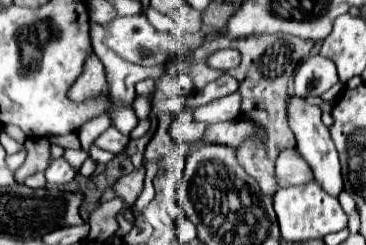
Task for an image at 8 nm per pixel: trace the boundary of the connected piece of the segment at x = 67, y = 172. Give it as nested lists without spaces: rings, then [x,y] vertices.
[[[64,157],[54,159],[54,161],[50,163],[50,167],[46,169],[46,179],[48,179],[50,185],[62,187],[62,185],[66,185],[66,183],[72,183],[74,177],[76,177],[76,173],[74,173],[74,169],[68,165],[68,161],[66,161]]]

